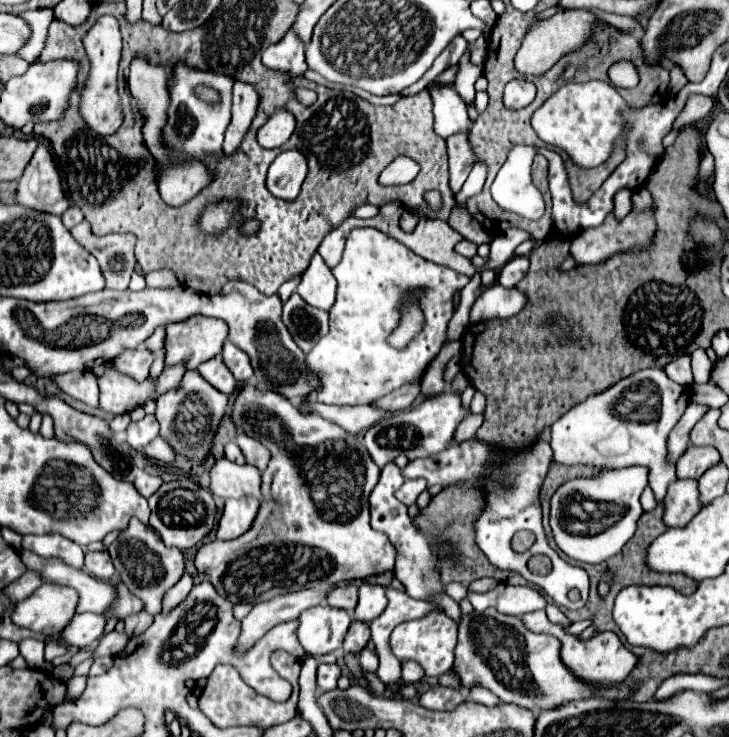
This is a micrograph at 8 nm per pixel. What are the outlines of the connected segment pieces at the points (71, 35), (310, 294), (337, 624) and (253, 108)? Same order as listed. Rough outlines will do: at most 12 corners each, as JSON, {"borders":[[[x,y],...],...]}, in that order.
{"borders":[[[59,20],[49,28],[39,60],[75,60],[81,84],[89,72],[83,36]],[[315,254],[297,292],[309,306],[327,312],[337,280]],[[315,606],[297,618],[309,656],[341,648],[351,624],[345,610]],[[233,86],[233,118],[223,150],[233,156],[255,118],[261,96],[255,86]]]}

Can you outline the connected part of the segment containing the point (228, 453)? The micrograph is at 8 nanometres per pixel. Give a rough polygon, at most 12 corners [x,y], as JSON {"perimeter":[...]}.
{"perimeter":[[235,442],[225,446],[225,458],[237,464],[245,462],[243,452]]}

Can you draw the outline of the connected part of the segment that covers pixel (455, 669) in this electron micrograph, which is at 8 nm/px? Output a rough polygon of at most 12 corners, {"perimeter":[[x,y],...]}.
{"perimeter":[[495,610],[461,616],[451,672],[505,704],[627,700],[567,672],[559,640]]}

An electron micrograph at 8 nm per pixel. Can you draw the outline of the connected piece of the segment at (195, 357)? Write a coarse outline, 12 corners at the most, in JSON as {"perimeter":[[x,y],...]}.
{"perimeter":[[191,316],[169,324],[165,364],[187,370],[221,354],[227,324]]}

